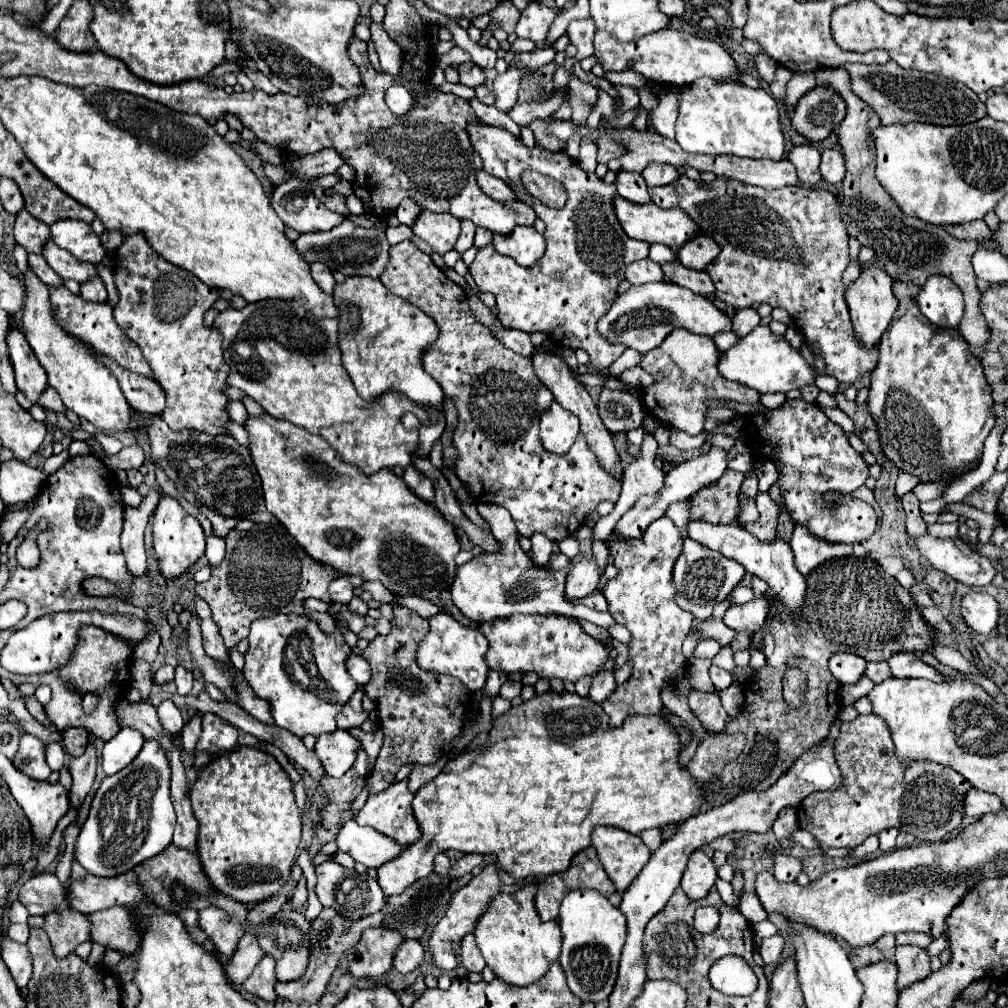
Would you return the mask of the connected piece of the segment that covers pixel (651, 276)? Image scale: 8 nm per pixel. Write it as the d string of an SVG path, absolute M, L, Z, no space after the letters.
M637 260L633 264L627 266L625 278L631 284L647 284L647 282L661 282L663 280L663 272L661 266L653 260Z

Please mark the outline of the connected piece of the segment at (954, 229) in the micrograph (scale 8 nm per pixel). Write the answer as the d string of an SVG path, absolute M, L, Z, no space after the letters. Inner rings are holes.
M973 220L967 224L949 224L949 226L945 226L945 230L951 236L961 238L961 240L983 240L991 232L983 220Z

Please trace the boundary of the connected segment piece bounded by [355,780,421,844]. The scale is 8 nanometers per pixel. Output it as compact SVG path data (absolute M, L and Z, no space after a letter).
M407 780L395 782L385 792L369 796L355 822L373 826L381 834L393 836L399 844L413 844L421 836L421 828L415 820L411 800L413 794L407 788Z

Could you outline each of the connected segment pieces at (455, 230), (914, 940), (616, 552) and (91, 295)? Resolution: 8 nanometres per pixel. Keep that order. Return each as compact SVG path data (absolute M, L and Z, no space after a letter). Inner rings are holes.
M421 212L413 226L415 236L423 238L433 252L445 254L455 248L455 242L461 232L459 218L451 214L435 214L435 212Z
M905 932L905 934L897 934L895 942L897 944L917 944L921 948L927 948L933 942L933 936L925 936L919 932Z
M667 516L653 520L639 538L629 540L613 532L605 544L617 568L617 576L603 588L609 602L609 614L633 636L629 644L629 658L633 660L631 678L617 686L615 692L601 704L611 718L611 724L621 726L621 722L631 714L661 714L663 684L679 682L685 676L681 644L691 630L693 614L685 612L675 602L673 564L681 554L683 536Z
M95 276L93 280L87 280L81 284L81 296L85 300L91 300L91 302L107 302L107 290L105 290L105 284L99 276Z

